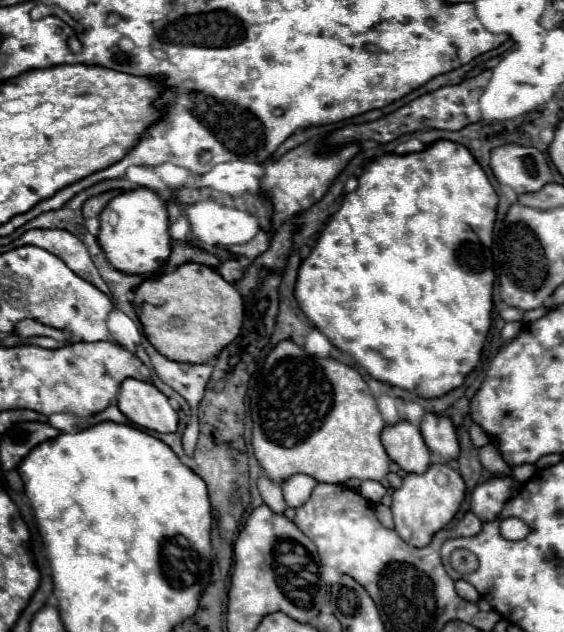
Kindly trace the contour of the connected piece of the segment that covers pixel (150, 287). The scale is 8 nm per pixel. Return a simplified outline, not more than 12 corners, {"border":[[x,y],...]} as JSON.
{"border":[[195,263],[145,279],[133,307],[167,359],[203,363],[239,335],[243,299]]}

